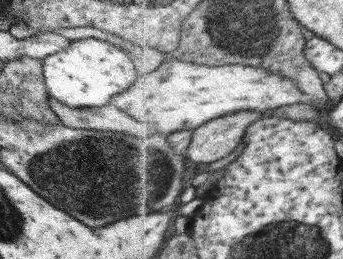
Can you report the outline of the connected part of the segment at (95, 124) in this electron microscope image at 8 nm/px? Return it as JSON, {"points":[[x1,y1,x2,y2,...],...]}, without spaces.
{"points":[[49,97,46,102,49,109,59,118,60,123,71,129,115,131,115,133,127,133,133,137,141,137,145,133,149,137,149,133,158,133,149,123,147,125,137,123,137,119,127,117,121,109,111,103,99,107,74,108]]}

